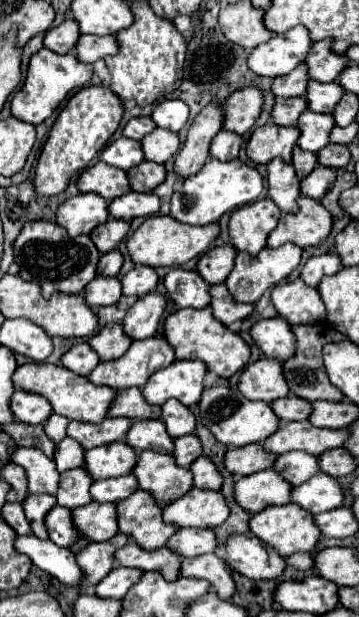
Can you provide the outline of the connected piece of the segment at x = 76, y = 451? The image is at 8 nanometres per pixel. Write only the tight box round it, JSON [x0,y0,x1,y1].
[55,437,85,471]

